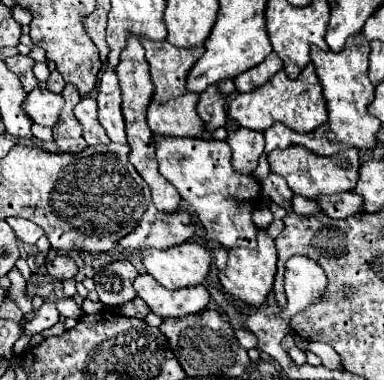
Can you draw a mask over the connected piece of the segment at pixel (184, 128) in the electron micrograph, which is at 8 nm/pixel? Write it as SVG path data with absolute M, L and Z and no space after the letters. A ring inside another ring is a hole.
M141 37L141 45L145 47L145 59L149 63L149 73L153 81L153 97L147 105L147 125L153 133L161 135L173 135L173 137L199 137L205 131L205 125L201 125L201 119L197 117L197 97L185 89L185 77L189 69L195 65L195 61L201 57L203 47L193 49L179 49L173 47L169 41L151 41Z

